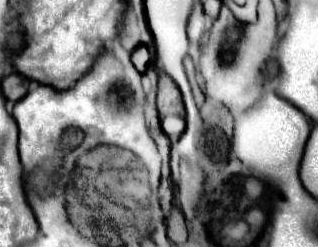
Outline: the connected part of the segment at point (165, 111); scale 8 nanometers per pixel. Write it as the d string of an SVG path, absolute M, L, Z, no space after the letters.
M160 75L158 79L158 113L164 121L166 117L184 117L184 103L180 89L168 75Z

